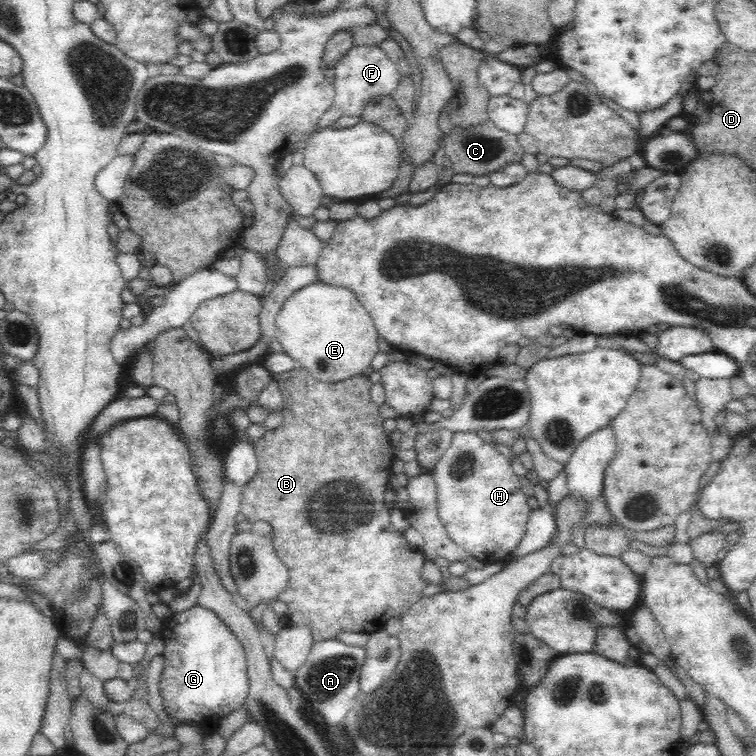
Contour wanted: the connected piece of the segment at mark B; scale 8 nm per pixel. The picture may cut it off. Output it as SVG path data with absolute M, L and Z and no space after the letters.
M298 366L289 371L273 376L273 382L280 387L282 397L284 397L284 406L281 410L283 421L277 428L267 429L262 438L253 441L258 464L256 476L246 486L242 486L240 512L251 524L257 520L266 520L272 526L269 535L272 545L290 573L288 588L276 600L288 604L288 610L284 617L287 618L286 624L308 625L312 629L314 642L335 639L340 632L370 633L379 631L384 627L386 620L402 616L412 604L421 600L421 593L428 585L428 582L421 576L422 567L426 561L423 551L410 544L403 533L394 528L389 517L390 505L384 501L394 460L392 444L382 427L385 418L380 414L378 404L372 401L370 395L372 382L362 373L341 382L326 383L309 376L306 370Z

